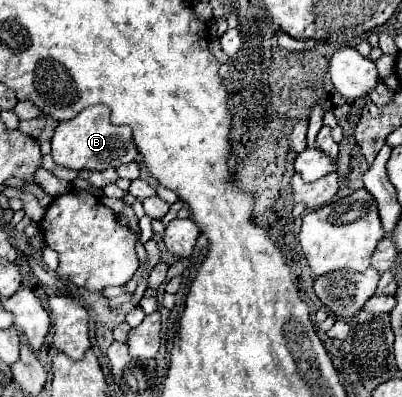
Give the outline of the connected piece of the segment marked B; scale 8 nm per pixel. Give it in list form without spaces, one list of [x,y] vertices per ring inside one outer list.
[[[88,106],[76,118],[64,120],[56,126],[52,136],[52,158],[56,164],[72,170],[106,170],[118,168],[120,164],[134,162],[138,148],[132,140],[128,126],[114,126],[110,122],[108,106]]]

